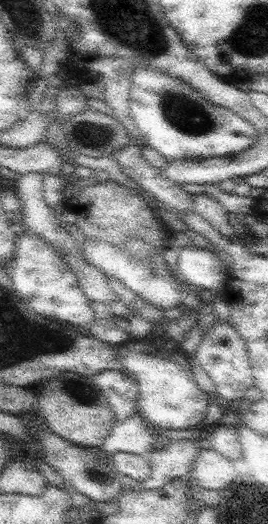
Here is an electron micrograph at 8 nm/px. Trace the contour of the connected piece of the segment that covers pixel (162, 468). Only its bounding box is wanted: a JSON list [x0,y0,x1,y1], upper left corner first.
[141,439,199,493]

